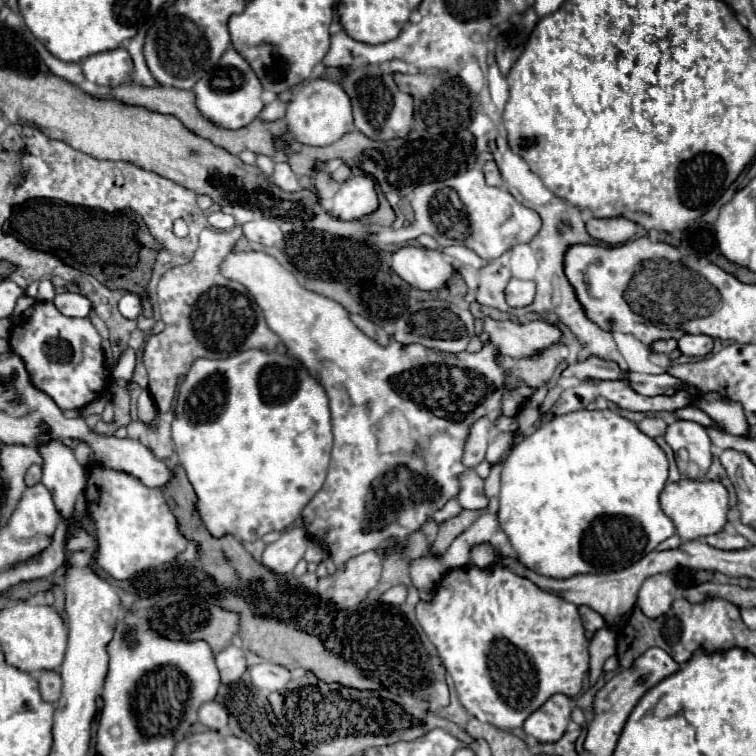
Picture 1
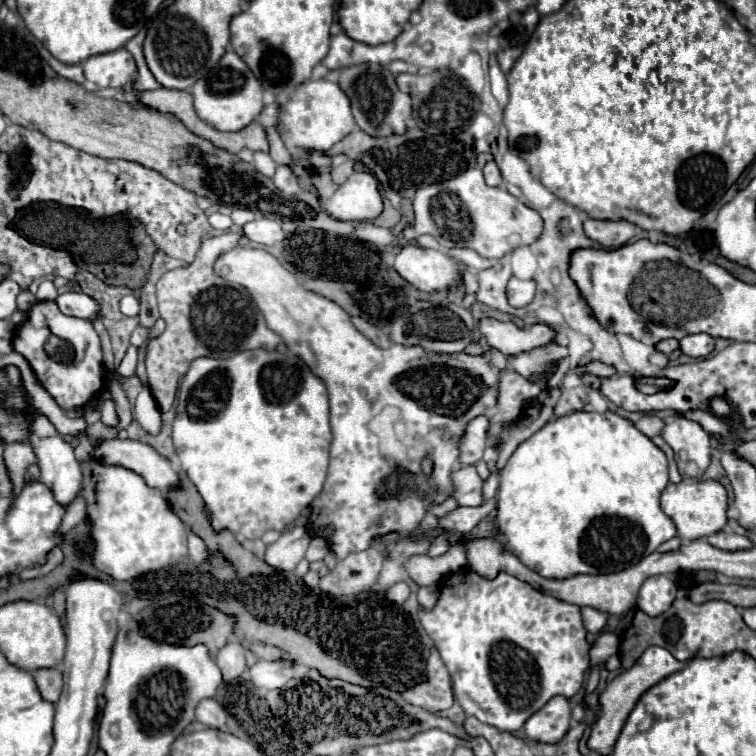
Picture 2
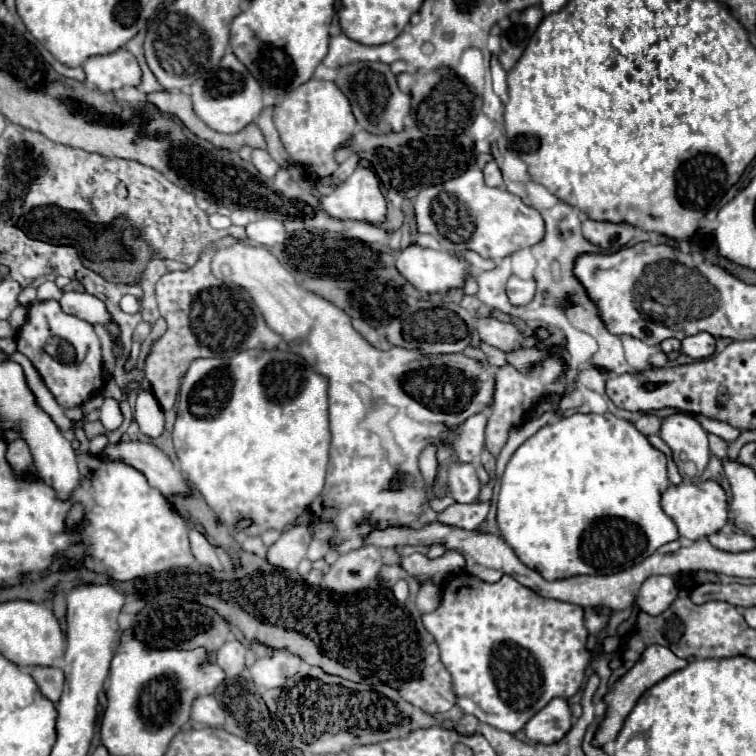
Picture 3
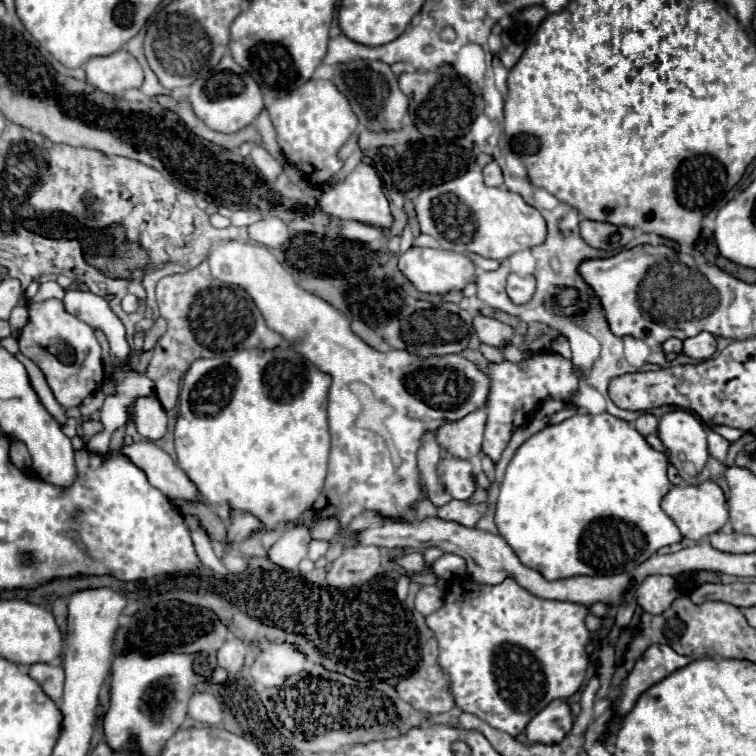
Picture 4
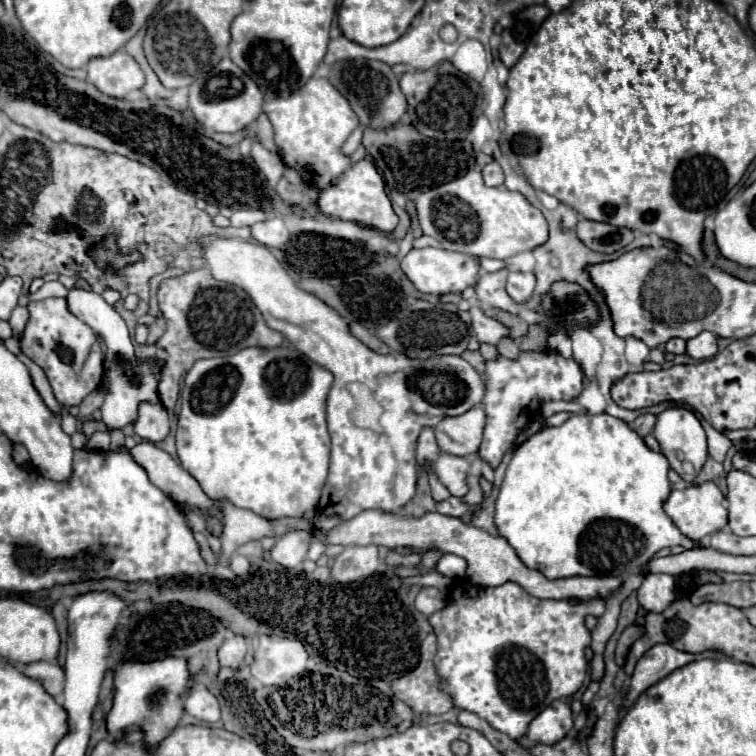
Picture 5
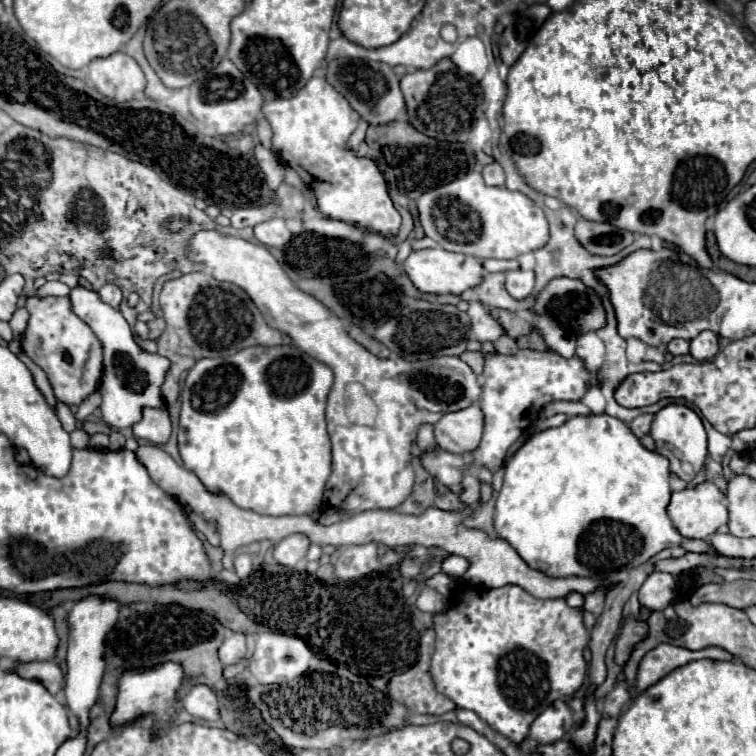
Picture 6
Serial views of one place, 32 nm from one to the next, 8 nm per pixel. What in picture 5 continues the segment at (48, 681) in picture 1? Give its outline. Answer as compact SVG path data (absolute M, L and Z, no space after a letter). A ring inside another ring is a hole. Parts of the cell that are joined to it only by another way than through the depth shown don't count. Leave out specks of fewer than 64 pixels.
M32 662L32 664L20 666L18 670L24 676L38 680L46 688L46 692L50 696L58 698L62 694L62 688L64 688L64 670L58 664L52 664L52 662Z

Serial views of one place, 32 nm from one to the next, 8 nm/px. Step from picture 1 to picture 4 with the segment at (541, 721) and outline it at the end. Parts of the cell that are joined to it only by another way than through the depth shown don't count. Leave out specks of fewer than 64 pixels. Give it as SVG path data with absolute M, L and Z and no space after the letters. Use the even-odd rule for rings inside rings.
M552 700L548 708L538 712L528 728L526 736L530 742L540 744L556 744L572 730L572 712L564 700Z

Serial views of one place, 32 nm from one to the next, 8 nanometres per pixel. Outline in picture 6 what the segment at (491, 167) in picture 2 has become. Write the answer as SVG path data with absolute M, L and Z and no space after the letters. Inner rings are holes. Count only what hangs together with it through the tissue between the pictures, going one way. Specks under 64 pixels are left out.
M492 162L492 164L484 166L482 176L484 176L484 182L488 186L504 186L504 180L506 180L504 170L502 170L502 166L498 162Z

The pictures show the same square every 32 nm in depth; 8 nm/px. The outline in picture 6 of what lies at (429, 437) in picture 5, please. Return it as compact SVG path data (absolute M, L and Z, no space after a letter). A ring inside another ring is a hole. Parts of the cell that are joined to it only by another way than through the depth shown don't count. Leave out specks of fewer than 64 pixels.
M422 424L420 430L418 430L418 436L416 436L416 442L418 442L418 448L420 450L432 450L436 444L434 440L434 434L432 434L432 426L430 424Z

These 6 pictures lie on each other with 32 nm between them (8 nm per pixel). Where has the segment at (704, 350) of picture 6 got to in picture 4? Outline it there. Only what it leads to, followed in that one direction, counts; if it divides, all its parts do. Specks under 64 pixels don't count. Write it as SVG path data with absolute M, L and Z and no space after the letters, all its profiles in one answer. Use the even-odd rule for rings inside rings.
M700 332L698 336L684 340L684 354L696 360L708 360L716 352L716 336L710 332Z

